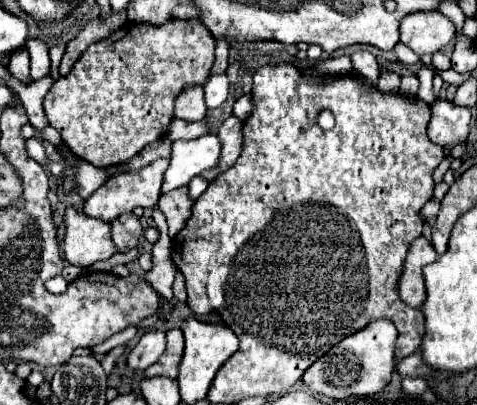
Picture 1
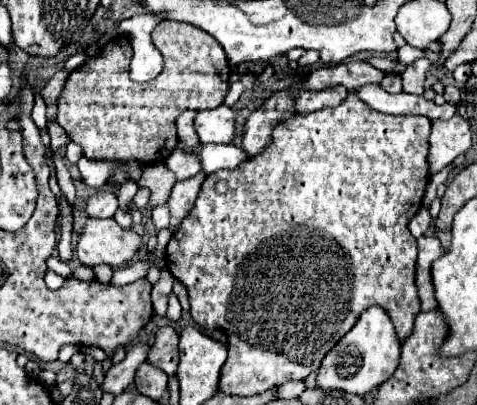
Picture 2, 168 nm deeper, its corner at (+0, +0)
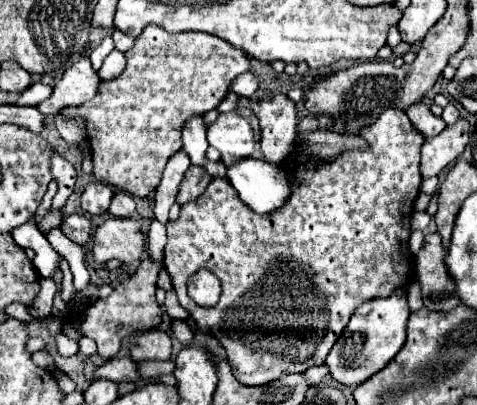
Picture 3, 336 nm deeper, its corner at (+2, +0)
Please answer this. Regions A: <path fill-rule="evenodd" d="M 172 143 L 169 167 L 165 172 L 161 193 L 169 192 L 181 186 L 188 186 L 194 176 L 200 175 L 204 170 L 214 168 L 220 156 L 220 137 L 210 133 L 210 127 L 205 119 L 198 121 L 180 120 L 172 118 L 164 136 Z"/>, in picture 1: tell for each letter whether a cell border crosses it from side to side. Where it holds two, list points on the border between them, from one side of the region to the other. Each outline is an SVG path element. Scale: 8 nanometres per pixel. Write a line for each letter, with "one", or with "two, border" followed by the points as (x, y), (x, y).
A: two, border (209, 133), (207, 132), (191, 139), (176, 140), (172, 143)

